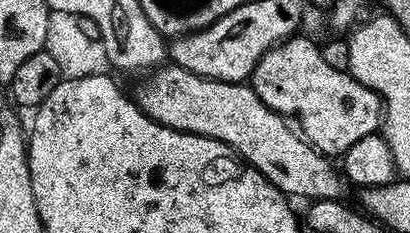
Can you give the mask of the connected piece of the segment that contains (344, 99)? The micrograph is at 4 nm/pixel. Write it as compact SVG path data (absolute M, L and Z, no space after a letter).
M295 34L281 44L275 44L270 51L264 53L260 62L255 66L254 73L250 76L249 83L254 93L274 112L289 118L291 121L298 120L297 127L301 135L310 141L313 148L317 148L323 156L340 158L360 138L368 138L379 131L384 119L384 101L370 88L365 88L355 76L349 72L332 70L328 62L324 62L321 47L313 44L303 34Z

